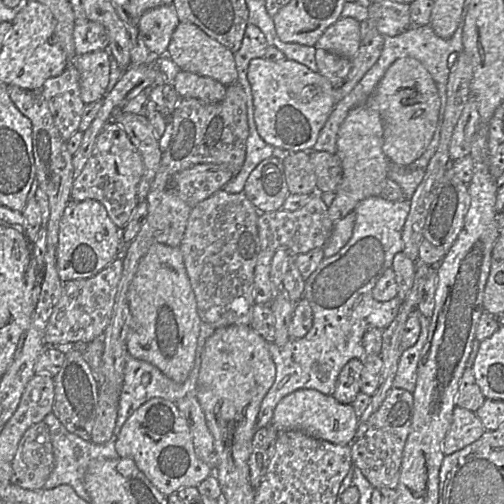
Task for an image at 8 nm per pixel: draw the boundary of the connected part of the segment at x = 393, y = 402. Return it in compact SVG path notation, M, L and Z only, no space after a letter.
M391 388L378 410L367 421L362 437L356 437L352 442L352 464L360 469L374 488L397 488L403 450L411 429L413 412L413 394L404 389Z

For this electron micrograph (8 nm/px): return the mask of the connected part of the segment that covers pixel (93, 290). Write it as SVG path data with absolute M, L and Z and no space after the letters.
M116 258L93 277L63 282L61 296L45 329L45 347L70 342L88 343L102 335L113 315L122 272L123 259Z

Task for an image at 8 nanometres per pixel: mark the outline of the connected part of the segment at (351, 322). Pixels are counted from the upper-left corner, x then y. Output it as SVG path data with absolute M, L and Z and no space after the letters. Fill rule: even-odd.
M371 196L358 203L354 212L356 220L350 240L335 255L324 258L305 282L302 298L308 301L313 311L313 325L301 339L290 339L282 347L270 343L269 350L276 366L275 381L263 398L256 420L256 429L271 423L279 402L299 389L314 389L325 395L332 395L342 368L354 358L365 360L362 337L371 328L385 330L399 312L403 300L398 297L387 302L376 301L372 290L384 272L393 264L397 253L402 252L402 229L410 211L410 201L389 201Z

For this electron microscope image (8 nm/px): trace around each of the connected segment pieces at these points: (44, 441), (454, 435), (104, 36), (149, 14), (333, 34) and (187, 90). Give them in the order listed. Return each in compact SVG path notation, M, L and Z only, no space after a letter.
M39 422L27 429L18 444L10 483L27 490L43 489L53 469L49 428L45 422Z
M455 407L452 422L442 445L445 456L451 455L478 440L486 432L476 413Z
M76 19L73 30L73 42L76 56L106 50L109 44L108 34L103 25L87 19Z
M172 4L149 9L138 19L138 36L151 53L165 55L179 22Z
M340 17L319 37L316 48L352 59L360 44L360 22L351 17Z
M179 71L171 82L180 99L195 98L207 103L223 99L226 86L218 81L188 71Z

